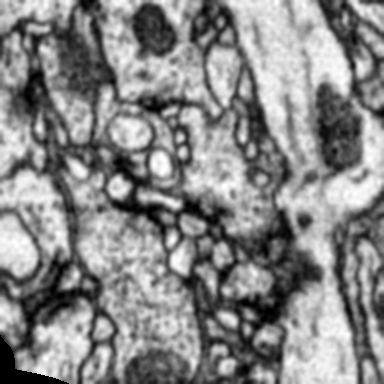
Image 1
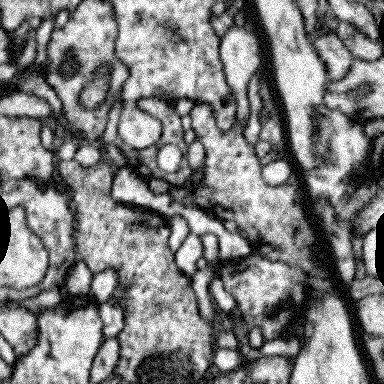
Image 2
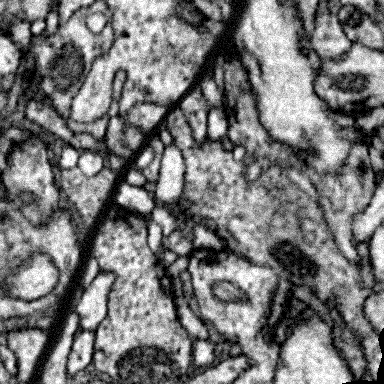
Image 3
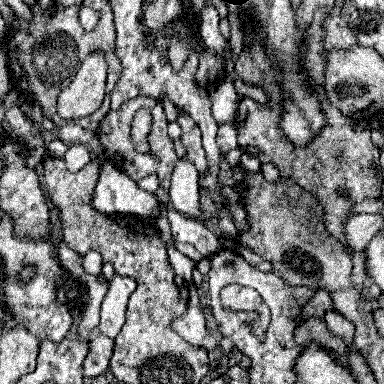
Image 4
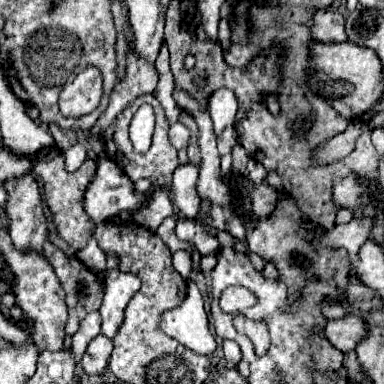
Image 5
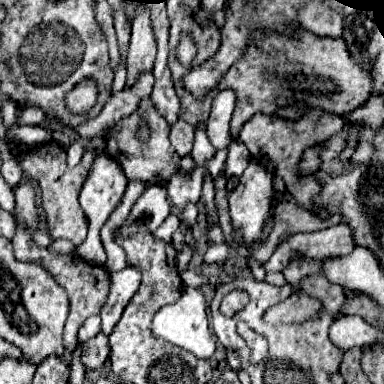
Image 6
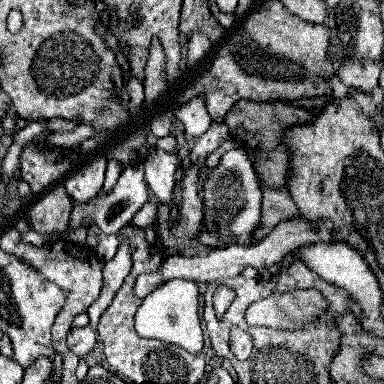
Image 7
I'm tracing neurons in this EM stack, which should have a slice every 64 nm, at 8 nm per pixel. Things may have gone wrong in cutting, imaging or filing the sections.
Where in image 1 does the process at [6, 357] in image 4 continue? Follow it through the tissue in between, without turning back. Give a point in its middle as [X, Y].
[5, 316]

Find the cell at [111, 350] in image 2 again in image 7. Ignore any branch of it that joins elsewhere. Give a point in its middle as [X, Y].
[82, 342]

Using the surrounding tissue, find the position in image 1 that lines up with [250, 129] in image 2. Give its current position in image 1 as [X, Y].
[236, 134]

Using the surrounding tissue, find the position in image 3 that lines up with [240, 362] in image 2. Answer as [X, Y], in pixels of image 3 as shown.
[220, 360]

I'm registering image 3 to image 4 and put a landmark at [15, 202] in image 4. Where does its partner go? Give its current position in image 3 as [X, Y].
[28, 208]

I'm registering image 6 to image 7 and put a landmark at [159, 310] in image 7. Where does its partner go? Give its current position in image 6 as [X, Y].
[169, 319]

